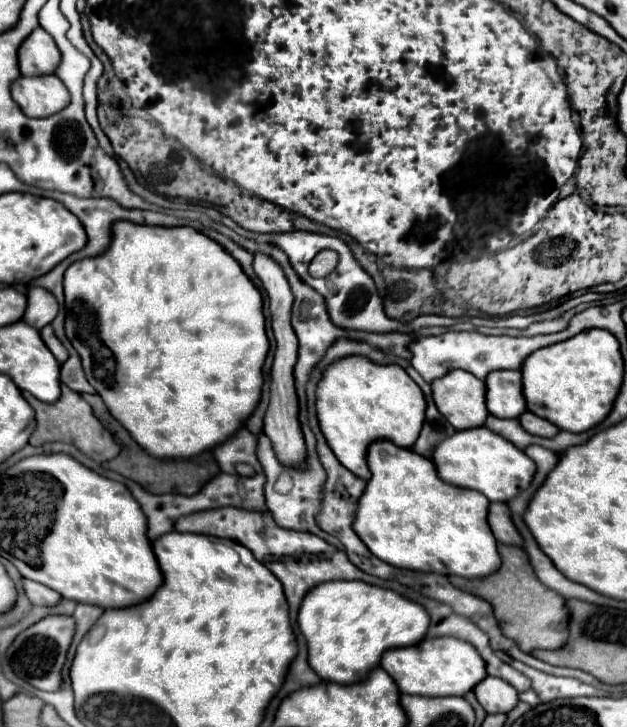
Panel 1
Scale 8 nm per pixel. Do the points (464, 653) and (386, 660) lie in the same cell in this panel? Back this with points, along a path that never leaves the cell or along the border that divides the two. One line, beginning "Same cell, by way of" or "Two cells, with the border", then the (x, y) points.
Same cell, by way of (456, 664), (425, 667), (400, 653)

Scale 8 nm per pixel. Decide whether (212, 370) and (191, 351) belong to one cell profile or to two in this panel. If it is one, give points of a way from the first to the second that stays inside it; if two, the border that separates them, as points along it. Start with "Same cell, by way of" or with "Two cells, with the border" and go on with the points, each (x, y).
Same cell, by way of (188, 357)

